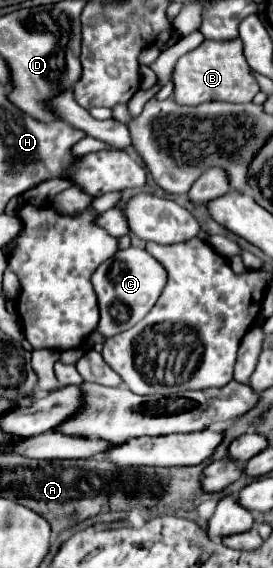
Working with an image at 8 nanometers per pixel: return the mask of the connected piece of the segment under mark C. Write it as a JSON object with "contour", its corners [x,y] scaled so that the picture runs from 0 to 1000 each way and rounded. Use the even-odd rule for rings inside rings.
{"contour":[[[469,435],[469,438],[440,438],[418,452],[388,456],[337,484],[337,502],[366,537],[359,583],[388,593],[418,593],[498,572],[564,540],[608,495],[615,495],[615,481],[601,467],[586,467],[586,460],[571,460],[535,438]]]}

